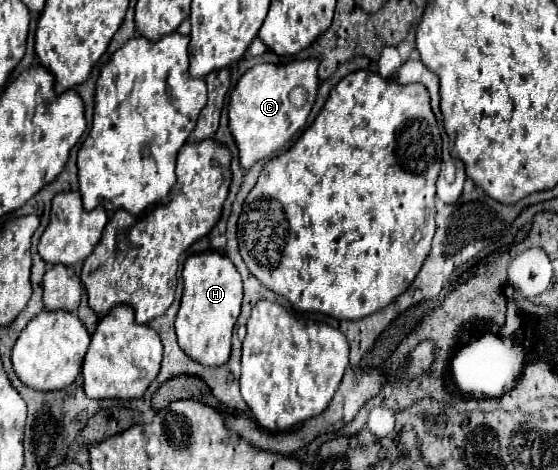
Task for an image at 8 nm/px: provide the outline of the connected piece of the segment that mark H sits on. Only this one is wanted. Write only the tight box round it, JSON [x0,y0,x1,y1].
[176,252,242,366]

